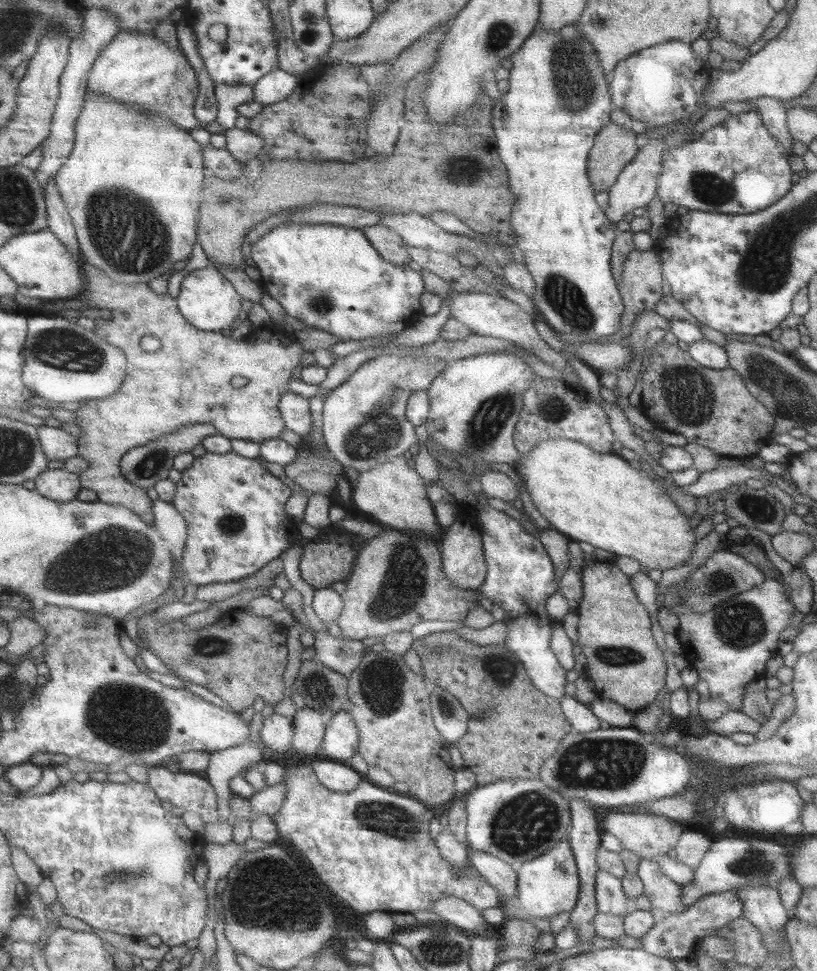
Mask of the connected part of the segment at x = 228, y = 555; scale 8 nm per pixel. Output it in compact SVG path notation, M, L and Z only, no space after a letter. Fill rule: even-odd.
M207 451L207 454L196 457L190 467L182 472L182 479L177 483L176 497L172 502L189 525L182 561L183 582L200 587L247 579L298 543L301 534L297 529L297 520L287 512L287 503L294 491L281 478L268 472L259 458L247 458L235 451L227 454Z

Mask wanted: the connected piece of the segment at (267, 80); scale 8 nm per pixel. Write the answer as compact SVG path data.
M279 68L266 74L254 84L254 99L265 105L280 103L301 83L299 75L291 74Z

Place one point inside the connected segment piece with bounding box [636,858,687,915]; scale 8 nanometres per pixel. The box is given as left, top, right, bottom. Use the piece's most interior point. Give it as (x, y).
(662, 893)

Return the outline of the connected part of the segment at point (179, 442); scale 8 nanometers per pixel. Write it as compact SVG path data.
M190 424L184 426L179 432L162 436L155 442L150 442L145 446L132 448L123 456L120 467L127 481L133 483L139 488L151 490L157 482L169 478L169 472L174 467L174 458L177 453L192 451L196 446L201 445L203 437L213 436L219 433L219 430L213 424Z

